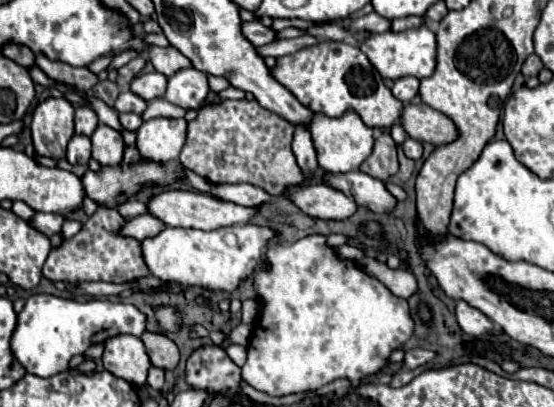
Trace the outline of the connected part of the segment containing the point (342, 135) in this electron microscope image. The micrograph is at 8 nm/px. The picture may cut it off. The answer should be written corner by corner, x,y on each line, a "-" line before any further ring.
346,111
342,117
326,117
322,113
314,113
314,119
310,123
312,141
316,147
318,167
330,171
330,173
348,173
356,171
360,163
372,153
374,149
374,131
362,123
362,119
354,111

